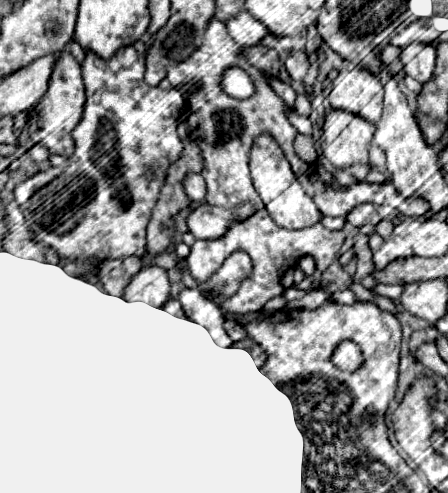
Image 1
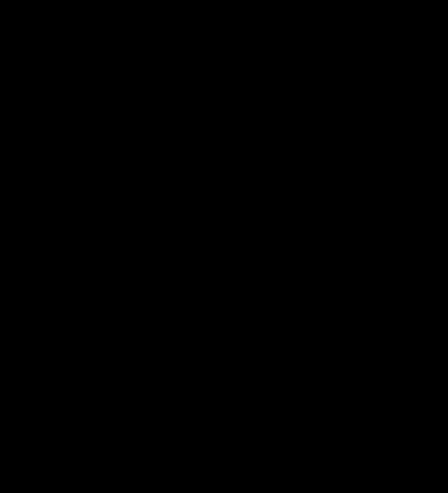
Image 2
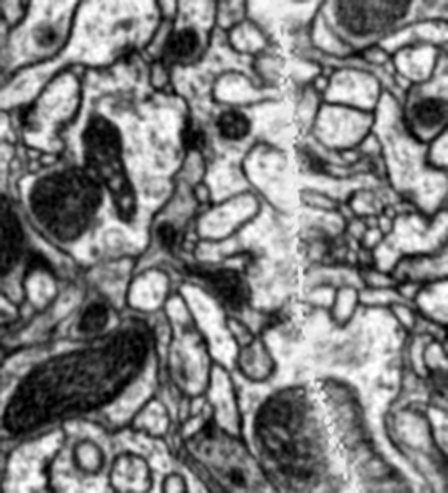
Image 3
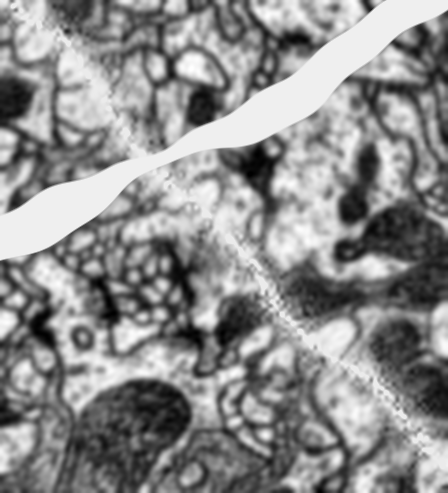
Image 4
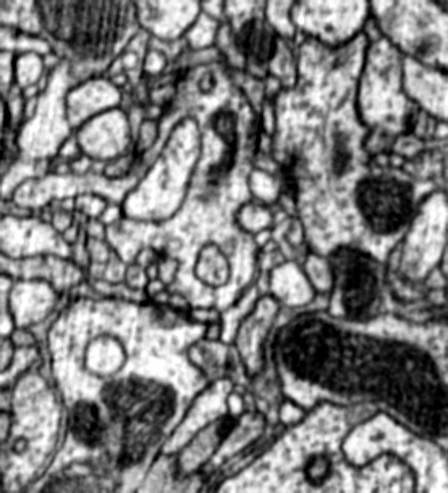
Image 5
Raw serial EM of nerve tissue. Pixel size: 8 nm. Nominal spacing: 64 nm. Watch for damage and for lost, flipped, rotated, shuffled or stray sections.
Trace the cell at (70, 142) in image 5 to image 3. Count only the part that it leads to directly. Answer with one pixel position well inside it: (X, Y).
(370, 146)

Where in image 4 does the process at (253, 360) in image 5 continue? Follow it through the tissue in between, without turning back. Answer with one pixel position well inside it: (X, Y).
(272, 389)

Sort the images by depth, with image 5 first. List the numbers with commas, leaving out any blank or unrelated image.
5, 1, 3, 4

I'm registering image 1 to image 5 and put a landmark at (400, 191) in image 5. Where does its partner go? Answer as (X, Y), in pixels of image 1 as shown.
(46, 191)

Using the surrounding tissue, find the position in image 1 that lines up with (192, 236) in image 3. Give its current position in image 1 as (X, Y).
(190, 239)

